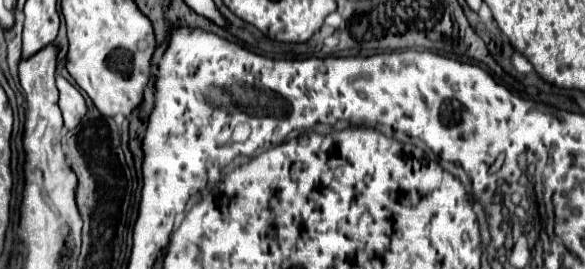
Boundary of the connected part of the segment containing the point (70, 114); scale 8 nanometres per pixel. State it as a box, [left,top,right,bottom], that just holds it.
[56,75,86,129]

